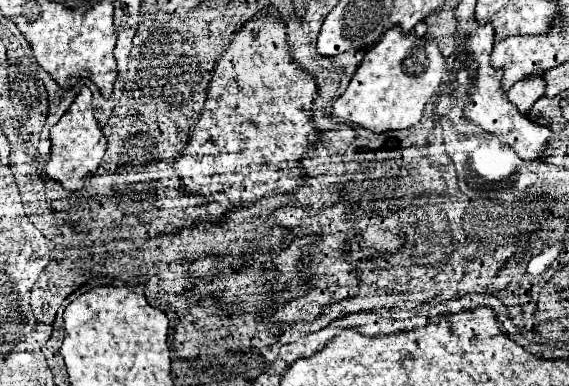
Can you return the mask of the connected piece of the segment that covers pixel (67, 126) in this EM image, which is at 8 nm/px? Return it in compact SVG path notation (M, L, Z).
M84 85L80 89L80 93L76 95L76 99L72 101L72 105L68 107L68 111L50 129L52 153L50 153L50 161L46 165L46 173L50 179L60 181L62 187L68 191L76 191L86 185L86 179L96 173L96 169L104 157L104 151L106 151L106 137L104 137L98 121L94 119L90 101L92 101L92 93Z

